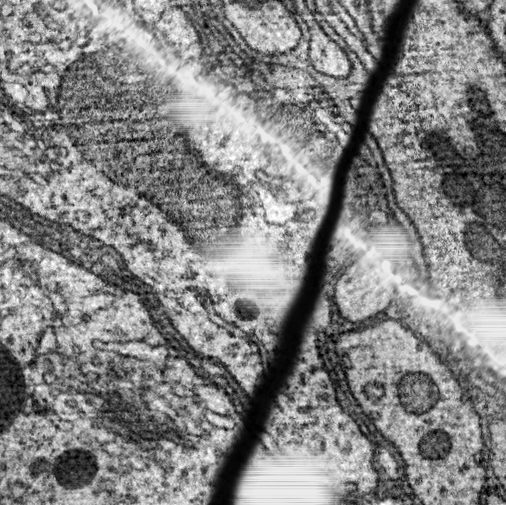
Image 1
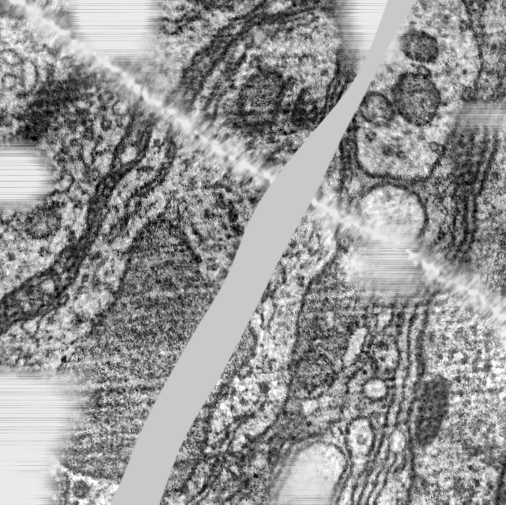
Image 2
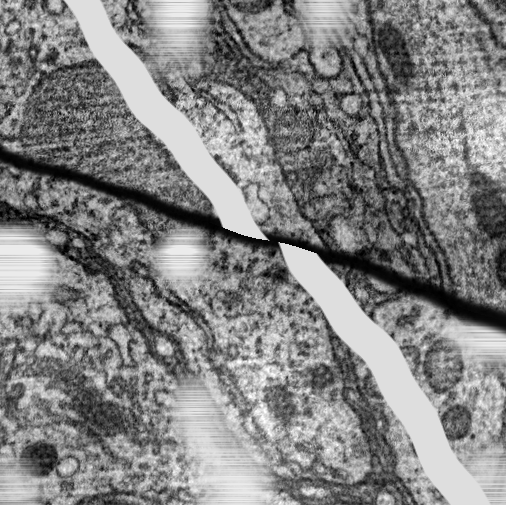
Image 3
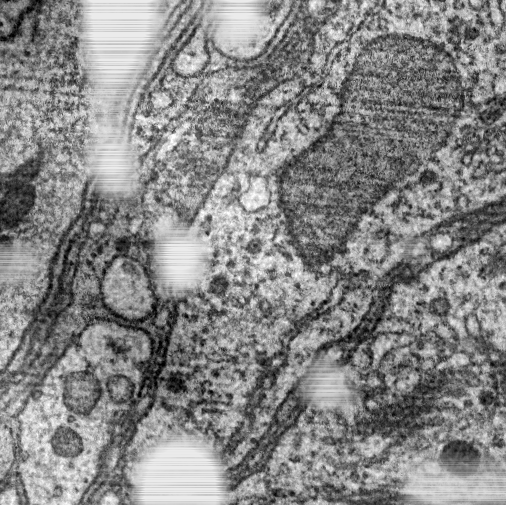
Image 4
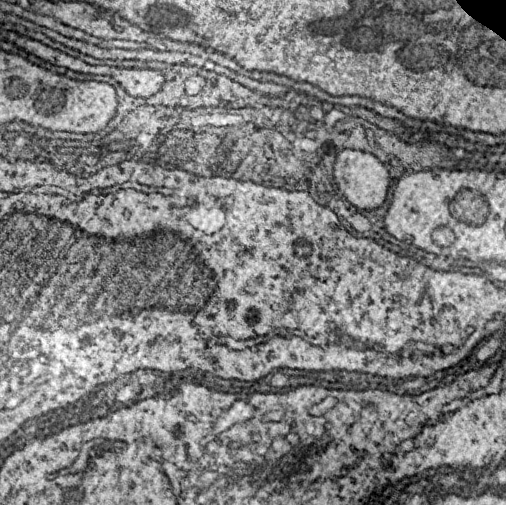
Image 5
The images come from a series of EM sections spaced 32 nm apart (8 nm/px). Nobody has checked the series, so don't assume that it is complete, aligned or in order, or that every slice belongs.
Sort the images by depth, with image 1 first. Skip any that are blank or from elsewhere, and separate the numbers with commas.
1, 5, 4, 3, 2

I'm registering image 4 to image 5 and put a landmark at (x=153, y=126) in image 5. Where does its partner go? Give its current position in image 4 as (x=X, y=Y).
(x=218, y=95)

